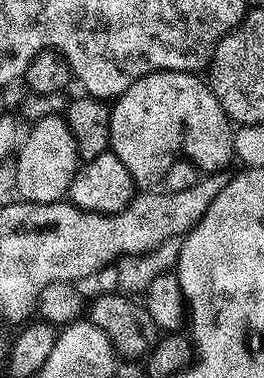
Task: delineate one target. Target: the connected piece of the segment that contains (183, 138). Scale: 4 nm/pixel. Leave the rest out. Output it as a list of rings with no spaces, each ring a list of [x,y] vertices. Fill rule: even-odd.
[[[154,71],[145,77],[141,77],[137,81],[133,81],[133,85],[129,85],[129,89],[125,89],[125,93],[114,100],[113,106],[111,107],[110,150],[115,152],[116,157],[121,161],[121,165],[125,165],[125,169],[129,169],[136,188],[147,189],[152,185],[158,184],[155,182],[158,181],[159,175],[165,174],[166,171],[174,165],[175,158],[177,158],[179,154],[183,154],[187,159],[192,159],[192,161],[200,167],[200,172],[203,173],[221,171],[232,166],[230,163],[233,163],[235,159],[235,131],[233,130],[231,118],[227,116],[225,109],[221,109],[217,97],[211,92],[208,80],[206,78],[199,78],[203,77],[189,71]]]

